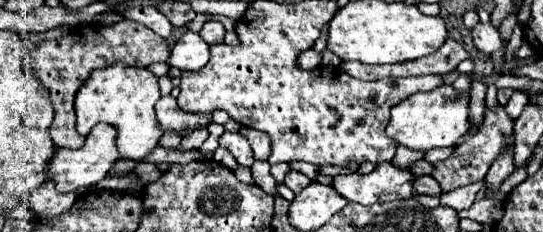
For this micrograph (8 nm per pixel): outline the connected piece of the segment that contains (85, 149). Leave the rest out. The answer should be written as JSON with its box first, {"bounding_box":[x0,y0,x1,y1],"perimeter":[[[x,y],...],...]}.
{"bounding_box":[48,124,120,192],"perimeter":[[[96,124],[92,132],[86,136],[86,144],[82,148],[78,150],[56,148],[54,160],[50,162],[50,170],[48,170],[48,180],[54,180],[58,192],[74,192],[98,184],[102,178],[108,176],[114,162],[120,160],[116,148],[116,136],[118,132],[114,132],[112,124]]]}

